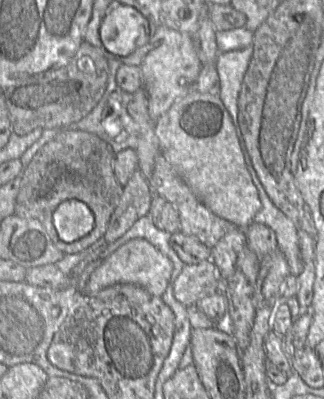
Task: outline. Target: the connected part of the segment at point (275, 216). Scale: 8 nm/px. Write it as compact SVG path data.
M253 165L247 166L247 168L258 190L258 195L262 204L260 211L254 217L254 222L264 224L275 232L277 249L285 255L290 274L298 276L303 270L303 263L298 245L298 229L293 221L271 201Z

